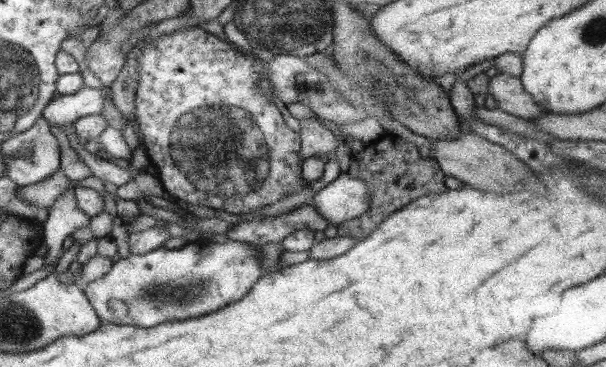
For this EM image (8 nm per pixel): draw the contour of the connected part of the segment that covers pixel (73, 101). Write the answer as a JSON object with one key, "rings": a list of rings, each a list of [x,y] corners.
{"rings":[[[108,85],[101,88],[85,87],[70,95],[57,95],[48,103],[42,112],[51,128],[61,128],[76,123],[82,116],[101,115],[106,106],[107,97],[111,99],[111,89]]]}

